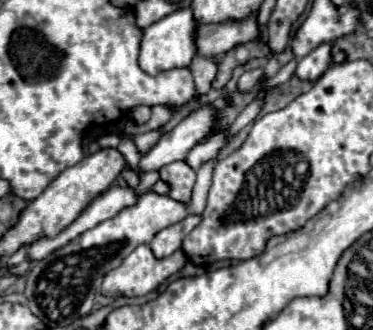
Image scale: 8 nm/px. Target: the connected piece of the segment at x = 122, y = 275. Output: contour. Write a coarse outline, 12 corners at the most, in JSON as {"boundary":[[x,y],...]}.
{"boundary":[[136,247],[102,279],[102,295],[146,295],[186,263]]}

